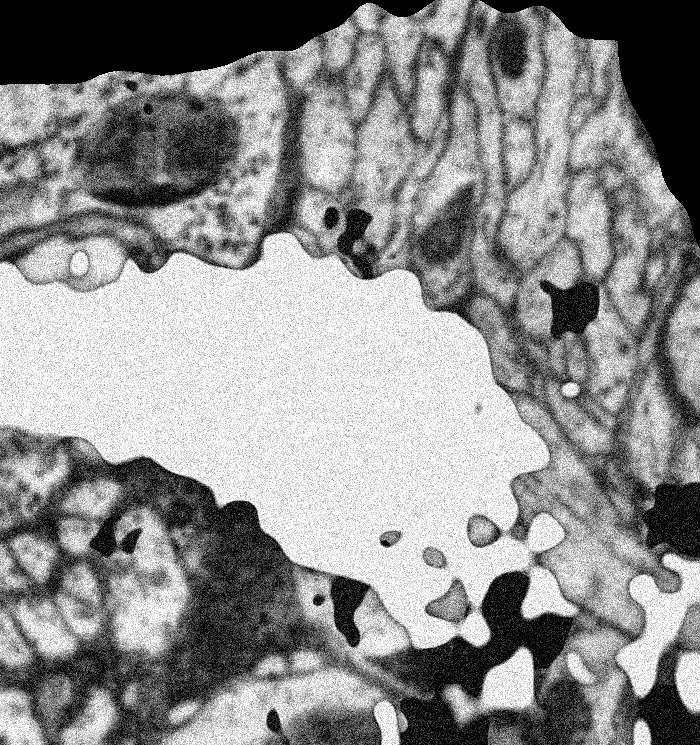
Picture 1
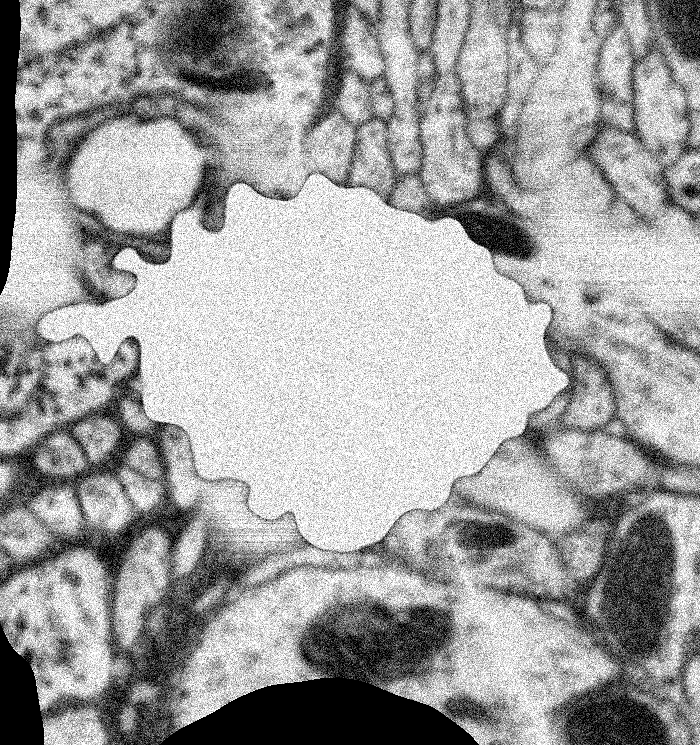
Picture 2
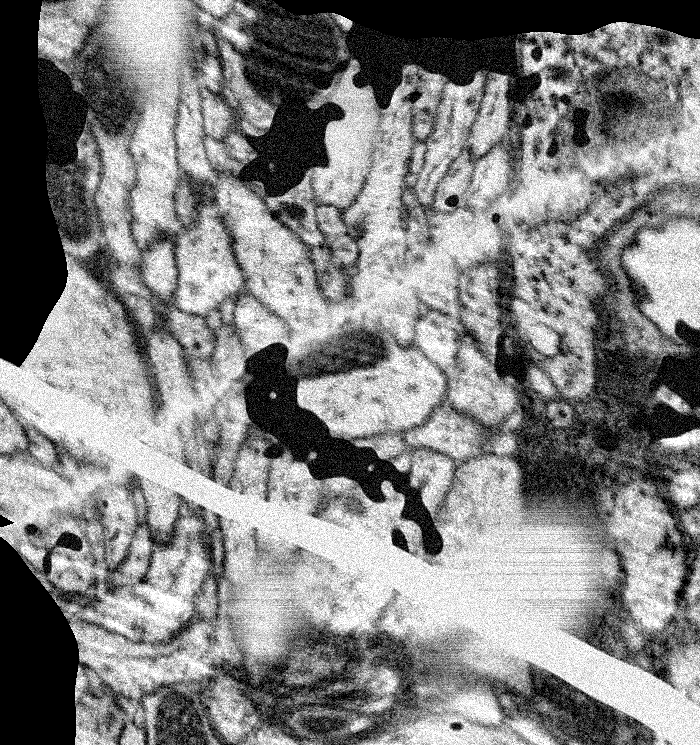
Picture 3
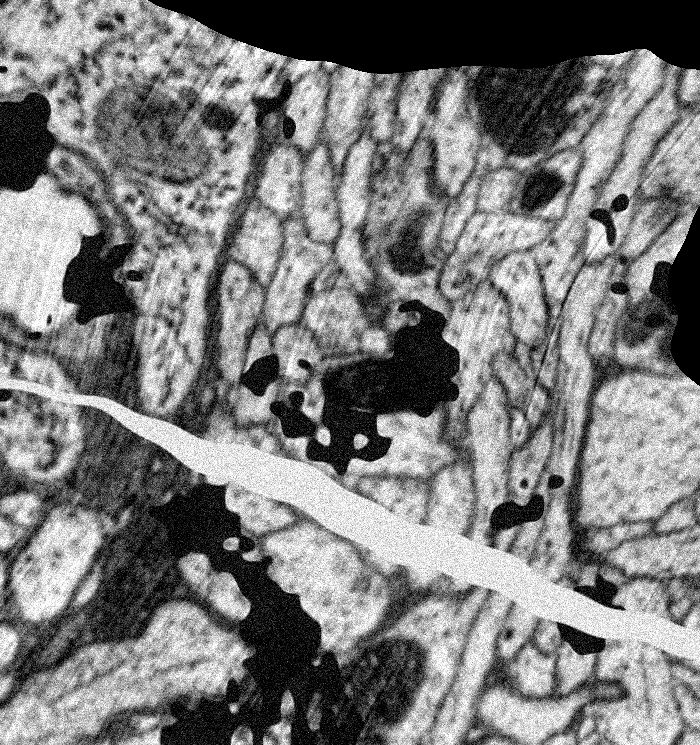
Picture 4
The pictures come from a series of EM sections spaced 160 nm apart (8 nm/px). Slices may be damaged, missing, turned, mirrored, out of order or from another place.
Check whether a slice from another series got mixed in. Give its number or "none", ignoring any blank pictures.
none

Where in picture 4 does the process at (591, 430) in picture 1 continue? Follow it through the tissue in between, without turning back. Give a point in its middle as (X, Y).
(509, 371)

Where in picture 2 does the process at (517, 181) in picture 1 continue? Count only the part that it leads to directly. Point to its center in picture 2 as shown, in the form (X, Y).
(539, 30)

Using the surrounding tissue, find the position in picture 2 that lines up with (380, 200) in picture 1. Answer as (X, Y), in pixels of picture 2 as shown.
(429, 71)

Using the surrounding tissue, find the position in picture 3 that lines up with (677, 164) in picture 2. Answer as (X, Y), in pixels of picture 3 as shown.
(127, 267)

